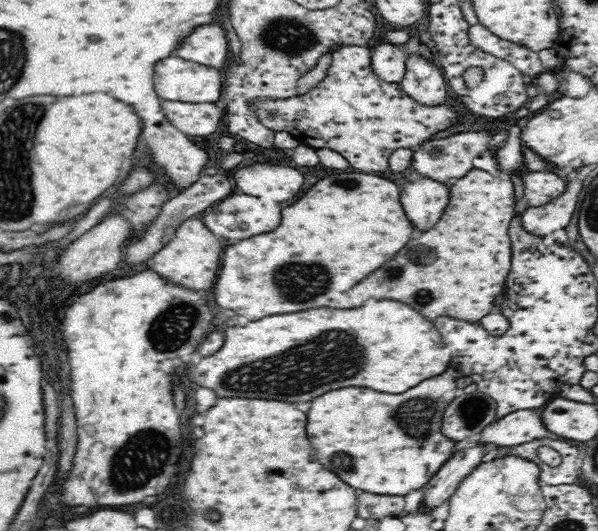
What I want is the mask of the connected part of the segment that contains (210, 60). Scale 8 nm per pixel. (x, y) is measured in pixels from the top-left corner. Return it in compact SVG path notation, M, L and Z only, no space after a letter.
M217 24L195 26L177 46L175 55L205 66L221 68L231 57L225 32Z

